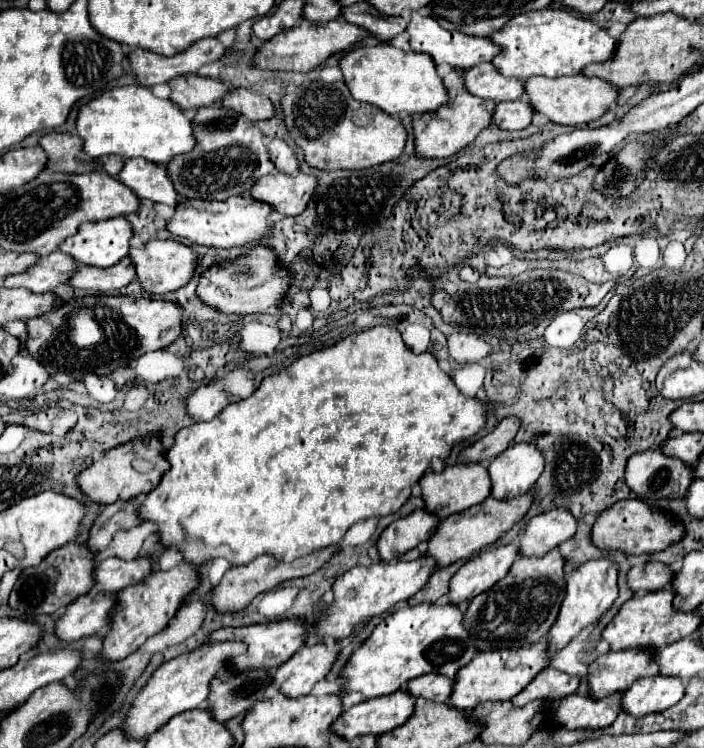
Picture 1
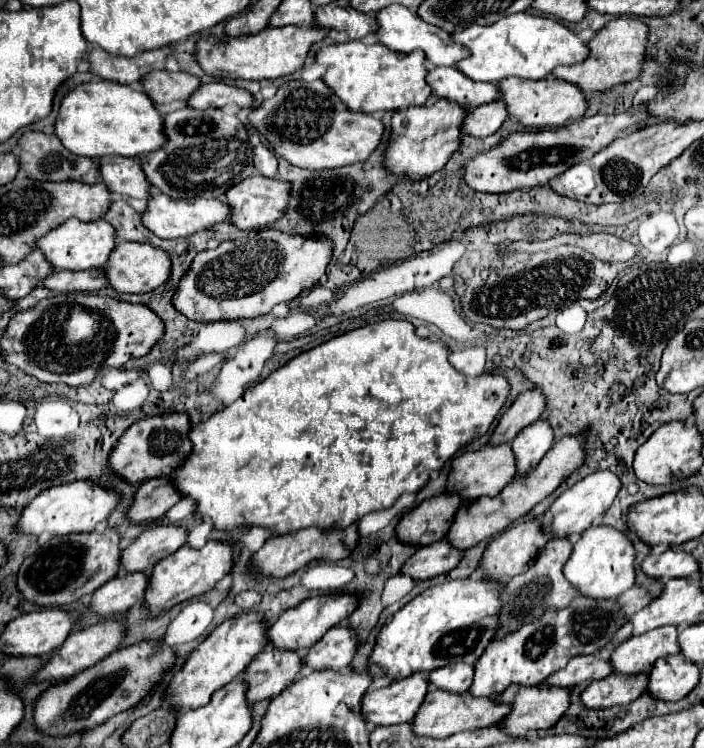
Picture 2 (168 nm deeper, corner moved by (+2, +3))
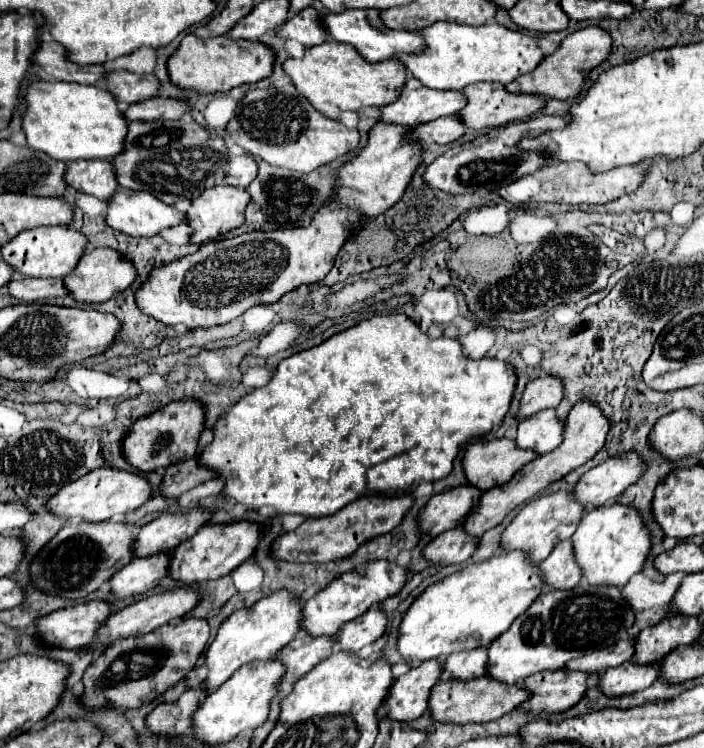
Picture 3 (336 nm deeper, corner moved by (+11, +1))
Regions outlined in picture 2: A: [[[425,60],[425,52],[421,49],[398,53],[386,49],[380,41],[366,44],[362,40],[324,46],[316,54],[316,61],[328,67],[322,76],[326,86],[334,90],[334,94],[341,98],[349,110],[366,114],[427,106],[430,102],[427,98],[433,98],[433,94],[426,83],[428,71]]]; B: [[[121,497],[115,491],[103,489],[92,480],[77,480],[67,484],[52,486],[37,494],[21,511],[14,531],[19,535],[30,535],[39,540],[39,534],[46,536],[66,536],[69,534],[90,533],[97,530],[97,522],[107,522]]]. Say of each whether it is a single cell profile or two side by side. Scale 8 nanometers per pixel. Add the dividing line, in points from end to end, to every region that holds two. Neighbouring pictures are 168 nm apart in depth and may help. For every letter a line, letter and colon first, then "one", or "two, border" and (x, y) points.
A: one
B: one

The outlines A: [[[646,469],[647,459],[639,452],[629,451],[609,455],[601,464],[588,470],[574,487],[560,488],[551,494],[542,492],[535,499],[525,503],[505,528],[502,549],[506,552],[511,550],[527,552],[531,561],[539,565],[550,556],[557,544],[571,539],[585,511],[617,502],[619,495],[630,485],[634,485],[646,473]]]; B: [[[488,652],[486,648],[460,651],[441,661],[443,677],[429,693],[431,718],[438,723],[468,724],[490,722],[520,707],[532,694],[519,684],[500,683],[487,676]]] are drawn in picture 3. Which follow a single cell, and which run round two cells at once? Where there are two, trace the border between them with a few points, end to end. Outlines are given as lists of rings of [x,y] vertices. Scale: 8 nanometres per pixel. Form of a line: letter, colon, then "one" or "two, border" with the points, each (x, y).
A: two, border (574, 487), (573, 495), (583, 505), (585, 510)
B: two, border (486, 675), (467, 680), (442, 678)

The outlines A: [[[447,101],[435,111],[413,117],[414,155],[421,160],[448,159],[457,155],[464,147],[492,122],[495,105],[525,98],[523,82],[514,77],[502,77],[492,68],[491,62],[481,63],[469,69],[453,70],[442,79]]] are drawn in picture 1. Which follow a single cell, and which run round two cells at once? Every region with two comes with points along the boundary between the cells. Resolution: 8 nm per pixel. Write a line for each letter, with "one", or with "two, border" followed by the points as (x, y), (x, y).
A: two, border (461, 71), (460, 83), (466, 91), (481, 99), (489, 99), (496, 103)

